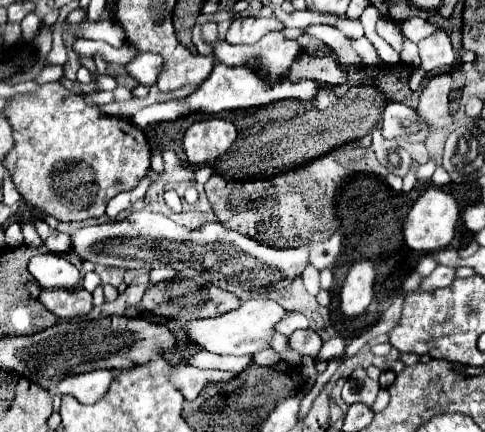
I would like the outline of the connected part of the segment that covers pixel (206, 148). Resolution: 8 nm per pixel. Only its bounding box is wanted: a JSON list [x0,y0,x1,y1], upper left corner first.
[183,117,237,166]

